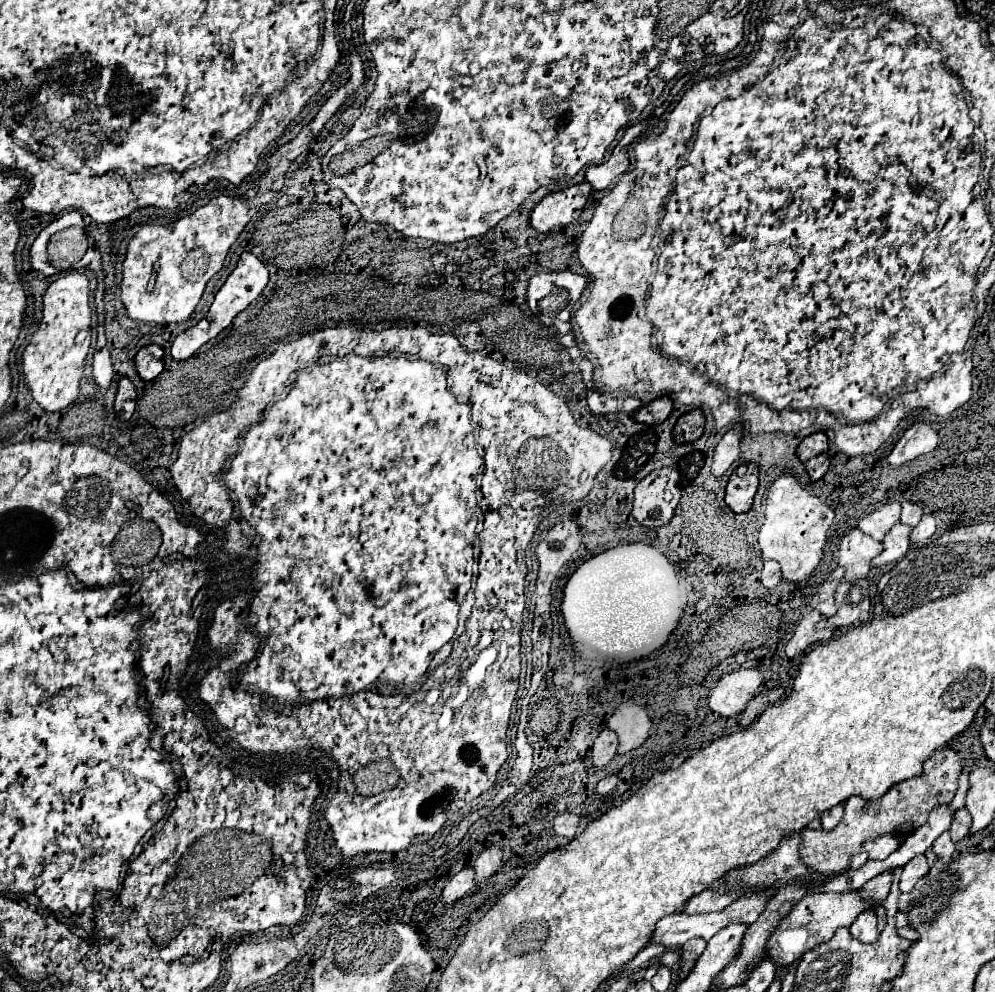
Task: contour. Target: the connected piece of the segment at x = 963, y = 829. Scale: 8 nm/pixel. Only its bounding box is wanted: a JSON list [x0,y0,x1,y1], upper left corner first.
[949,807,971,841]

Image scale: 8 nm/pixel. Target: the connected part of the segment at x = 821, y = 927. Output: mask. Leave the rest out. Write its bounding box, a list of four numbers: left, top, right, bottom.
[767,889,867,965]

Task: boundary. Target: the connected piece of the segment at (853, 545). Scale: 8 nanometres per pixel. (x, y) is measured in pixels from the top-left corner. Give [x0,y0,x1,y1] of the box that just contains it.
[839,529,883,581]

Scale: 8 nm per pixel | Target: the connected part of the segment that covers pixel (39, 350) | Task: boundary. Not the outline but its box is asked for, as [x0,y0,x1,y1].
[23,271,91,413]

